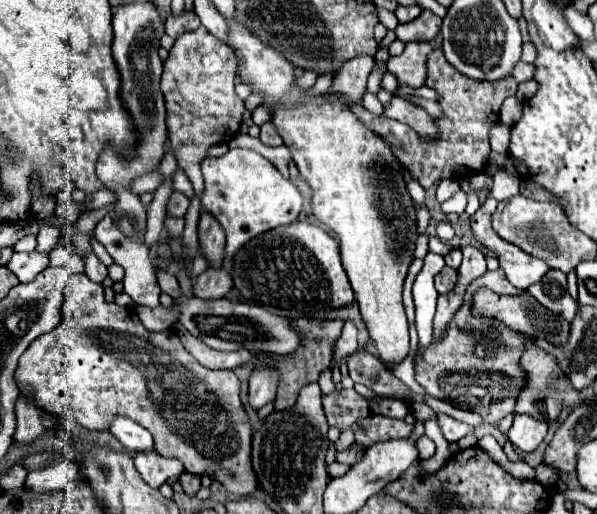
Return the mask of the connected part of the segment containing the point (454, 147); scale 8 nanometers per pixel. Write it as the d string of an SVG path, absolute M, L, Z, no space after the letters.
M433 50L427 60L427 86L437 92L437 102L443 108L443 118L435 120L435 126L439 130L439 136L435 140L423 140L415 130L407 124L401 124L397 120L391 120L387 116L371 114L367 108L352 104L351 111L359 116L373 132L377 132L381 138L385 138L391 146L395 156L403 162L403 166L409 170L409 174L427 190L435 182L443 178L465 178L473 172L483 172L489 162L489 132L499 122L499 108L501 102L507 96L515 96L519 82L531 80L535 74L535 66L521 62L521 70L513 70L507 78L499 82L479 82L471 80L449 62L445 62L445 56L441 50Z

